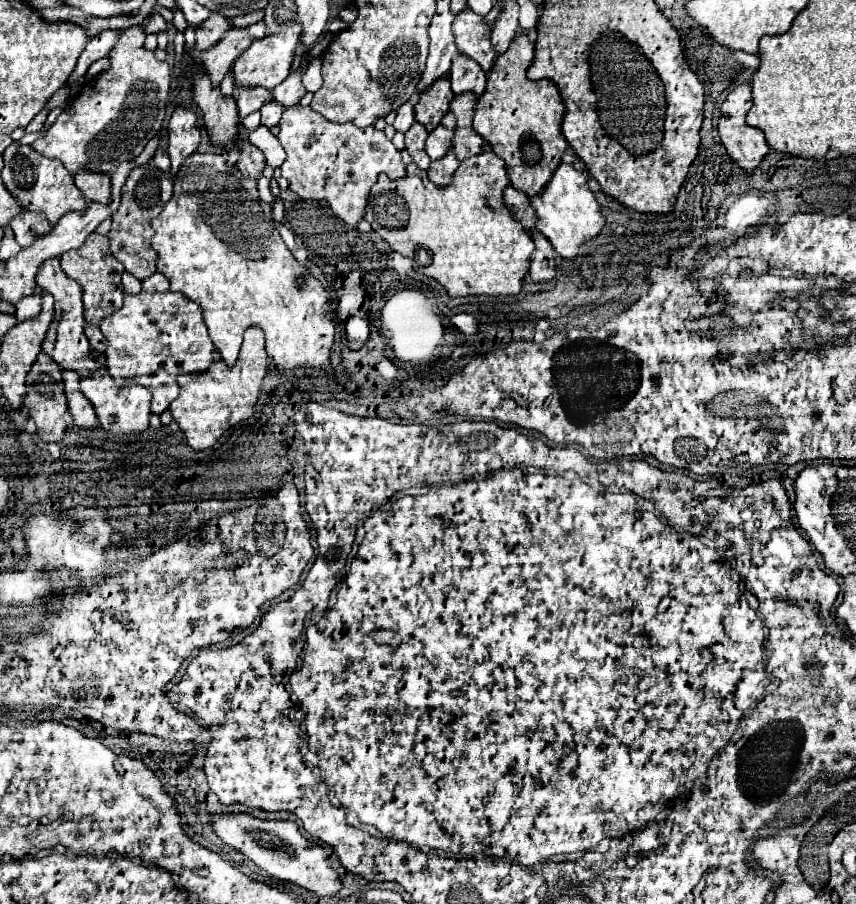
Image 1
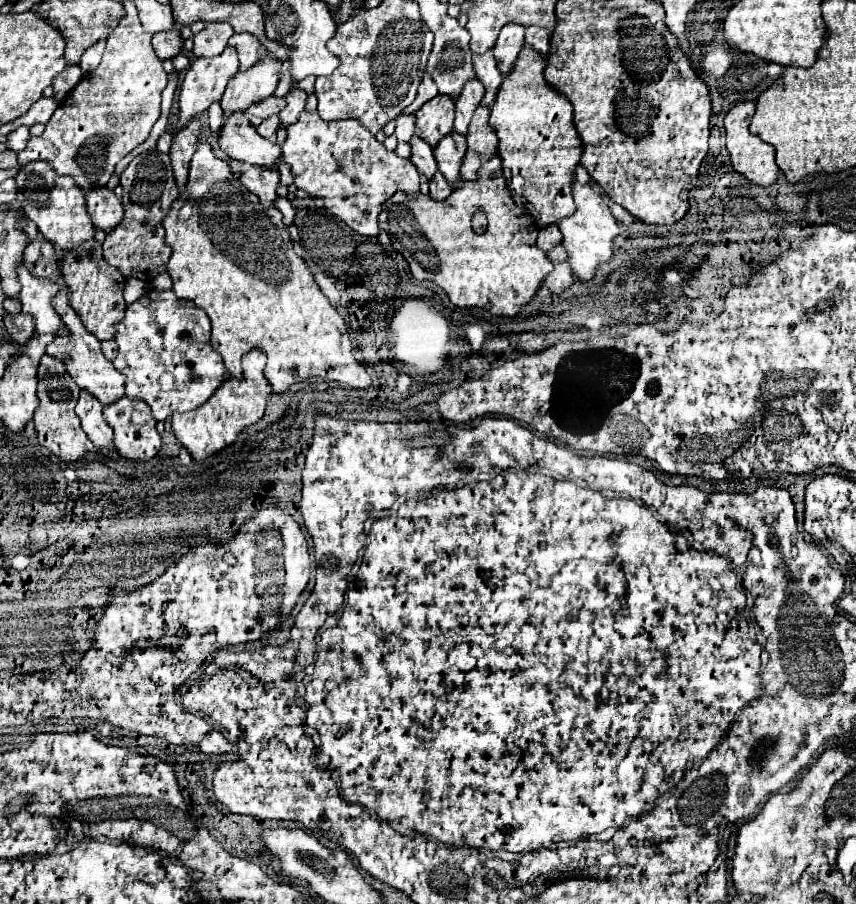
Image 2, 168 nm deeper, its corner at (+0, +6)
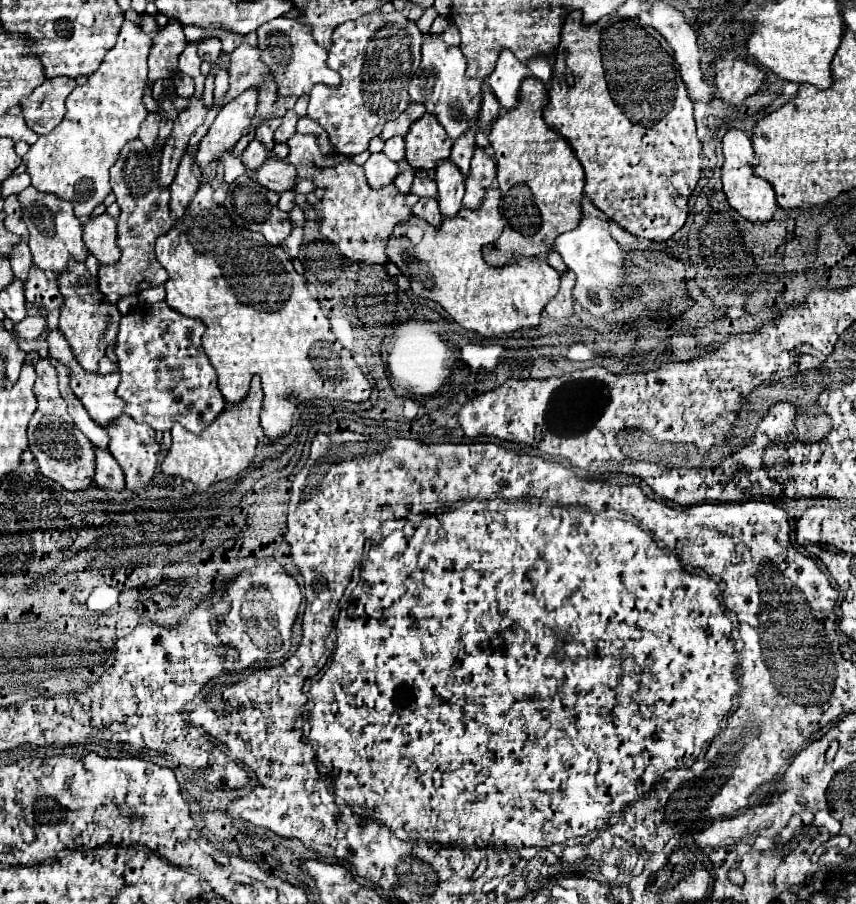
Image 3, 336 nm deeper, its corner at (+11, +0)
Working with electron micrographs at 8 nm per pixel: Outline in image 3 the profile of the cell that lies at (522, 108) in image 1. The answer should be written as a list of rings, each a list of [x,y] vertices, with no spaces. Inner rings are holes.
[[[525,78],[521,82],[521,100],[517,108],[511,108],[505,114],[499,114],[491,122],[489,142],[495,150],[497,164],[497,186],[501,190],[501,214],[505,218],[505,230],[495,244],[495,250],[485,250],[483,256],[491,266],[503,266],[511,256],[545,256],[553,250],[553,242],[559,234],[573,230],[581,220],[581,196],[583,196],[583,168],[577,160],[573,148],[567,140],[561,138],[557,130],[545,124],[541,110],[547,104],[547,86],[537,78]]]

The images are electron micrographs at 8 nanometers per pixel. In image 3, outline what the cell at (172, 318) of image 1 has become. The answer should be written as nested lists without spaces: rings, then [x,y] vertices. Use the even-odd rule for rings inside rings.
[[[165,302],[141,306],[121,318],[121,330],[113,348],[121,370],[117,396],[125,400],[125,414],[155,430],[171,430],[173,422],[199,434],[217,414],[223,412],[225,398],[217,386],[215,368],[201,352],[205,324],[171,310]]]

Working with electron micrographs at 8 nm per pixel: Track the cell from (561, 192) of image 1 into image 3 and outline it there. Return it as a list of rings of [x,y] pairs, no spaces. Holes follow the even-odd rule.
[[[583,214],[581,222],[579,222],[579,226],[575,230],[569,230],[569,232],[563,232],[561,236],[557,236],[555,250],[561,254],[561,258],[567,264],[567,268],[571,268],[575,272],[573,298],[587,312],[591,312],[595,316],[603,316],[603,314],[613,312],[619,306],[619,304],[615,304],[611,292],[625,284],[625,278],[623,278],[625,252],[611,238],[607,220]]]

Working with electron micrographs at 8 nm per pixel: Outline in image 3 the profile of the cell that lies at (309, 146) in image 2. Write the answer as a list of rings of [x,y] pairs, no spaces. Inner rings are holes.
[[[295,132],[287,140],[287,146],[289,146],[287,162],[295,166],[297,178],[311,180],[317,188],[323,190],[319,212],[323,240],[337,244],[341,254],[353,262],[383,264],[387,260],[385,242],[393,232],[393,226],[409,220],[411,216],[411,208],[405,204],[405,194],[399,192],[395,184],[389,184],[381,190],[373,190],[367,184],[363,166],[357,166],[351,156],[339,152],[323,154],[319,138],[315,134]]]

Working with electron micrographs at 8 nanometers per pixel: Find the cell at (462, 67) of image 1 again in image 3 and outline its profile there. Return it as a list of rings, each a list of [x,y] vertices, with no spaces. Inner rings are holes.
[[[465,132],[465,136],[461,136],[461,140],[453,142],[449,158],[459,166],[463,176],[467,176],[467,172],[469,172],[469,160],[473,156],[473,146],[475,146],[475,132]]]

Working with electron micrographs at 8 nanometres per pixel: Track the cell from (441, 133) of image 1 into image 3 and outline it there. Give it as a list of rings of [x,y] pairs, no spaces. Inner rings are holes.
[[[443,160],[437,164],[435,170],[435,182],[439,188],[439,208],[443,216],[455,216],[461,208],[461,198],[465,192],[463,176],[457,172],[457,166],[451,164],[451,160]]]

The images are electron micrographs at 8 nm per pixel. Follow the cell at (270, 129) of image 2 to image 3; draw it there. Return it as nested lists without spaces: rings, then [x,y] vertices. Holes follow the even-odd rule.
[[[253,138],[249,142],[249,146],[243,150],[241,160],[243,160],[243,164],[245,164],[247,170],[253,170],[253,168],[259,168],[263,164],[263,160],[267,158],[267,154],[269,152],[265,152],[265,144],[261,144],[259,140]]]

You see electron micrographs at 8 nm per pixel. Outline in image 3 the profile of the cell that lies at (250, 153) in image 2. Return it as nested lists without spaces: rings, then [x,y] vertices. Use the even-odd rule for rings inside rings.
[[[271,156],[261,164],[261,168],[251,172],[251,178],[273,192],[285,192],[295,186],[295,168],[289,162]]]

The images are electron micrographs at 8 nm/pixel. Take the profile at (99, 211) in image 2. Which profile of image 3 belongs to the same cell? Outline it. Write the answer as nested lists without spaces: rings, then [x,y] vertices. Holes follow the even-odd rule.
[[[107,212],[101,216],[89,216],[89,220],[83,224],[83,242],[101,264],[115,264],[115,260],[121,256],[115,240],[117,224]]]

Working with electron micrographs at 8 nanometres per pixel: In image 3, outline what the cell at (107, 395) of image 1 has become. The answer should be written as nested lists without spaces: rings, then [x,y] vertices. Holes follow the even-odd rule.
[[[123,414],[121,420],[109,424],[105,432],[109,436],[109,452],[125,472],[127,488],[147,486],[157,468],[159,444],[155,440],[155,430]]]

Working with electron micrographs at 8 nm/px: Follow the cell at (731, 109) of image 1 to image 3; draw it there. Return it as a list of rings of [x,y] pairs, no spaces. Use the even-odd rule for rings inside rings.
[[[729,128],[727,134],[723,136],[723,158],[725,164],[721,168],[723,172],[723,192],[731,204],[731,208],[735,208],[741,216],[745,216],[751,222],[767,222],[771,220],[775,208],[777,208],[777,200],[775,200],[775,192],[773,186],[761,178],[755,176],[753,166],[755,166],[755,154],[751,148],[751,140],[749,136],[739,130],[739,128]]]

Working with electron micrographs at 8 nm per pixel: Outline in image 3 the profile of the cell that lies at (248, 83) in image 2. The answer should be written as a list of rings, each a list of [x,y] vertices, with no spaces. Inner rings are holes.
[[[247,88],[241,96],[229,100],[221,106],[217,118],[209,126],[209,132],[203,136],[195,162],[207,166],[217,160],[221,152],[233,148],[241,138],[243,130],[251,124],[251,118],[257,110],[257,88]]]

